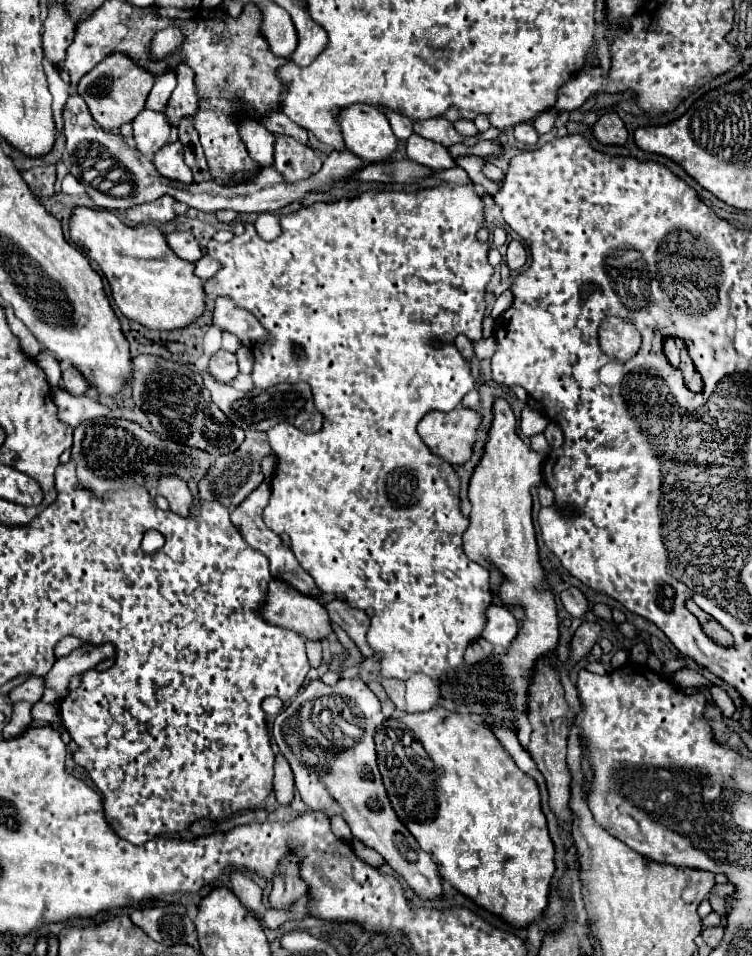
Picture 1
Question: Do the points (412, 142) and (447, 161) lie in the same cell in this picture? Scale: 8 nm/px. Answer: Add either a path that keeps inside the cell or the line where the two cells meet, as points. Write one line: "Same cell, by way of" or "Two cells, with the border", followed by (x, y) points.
Same cell, by way of (415, 140), (421, 147), (427, 160)

